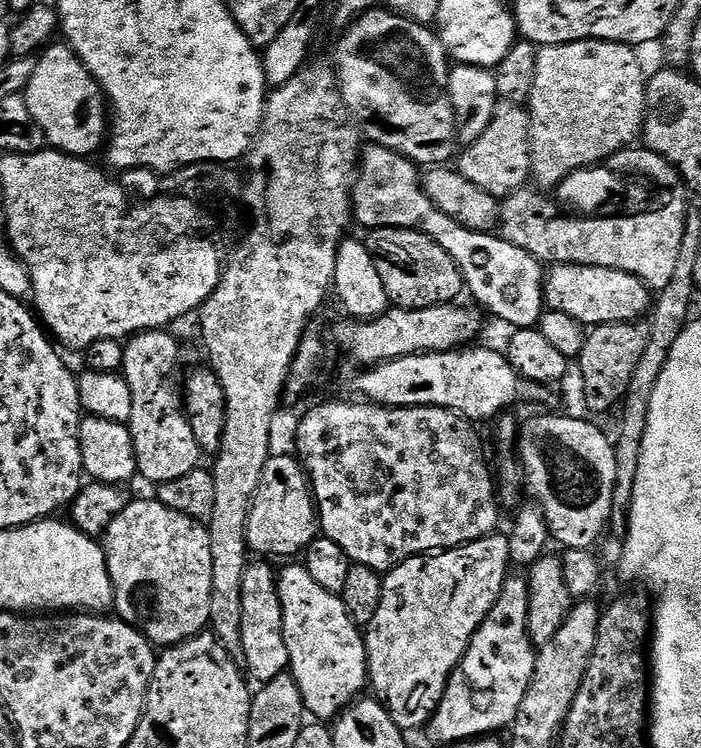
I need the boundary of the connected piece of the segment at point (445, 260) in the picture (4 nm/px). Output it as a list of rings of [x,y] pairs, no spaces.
[[[377,228],[367,233],[366,243],[376,260],[389,301],[398,308],[433,308],[461,299],[466,289],[460,267],[424,232],[412,228]]]

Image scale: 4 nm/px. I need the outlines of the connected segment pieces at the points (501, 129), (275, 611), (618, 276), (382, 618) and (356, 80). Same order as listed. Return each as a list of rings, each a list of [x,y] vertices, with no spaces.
[[[497,103],[494,118],[486,126],[482,138],[467,145],[459,153],[458,171],[474,186],[482,186],[497,198],[507,198],[511,192],[525,187],[532,176],[532,117],[523,104]]]
[[[249,563],[242,578],[242,646],[244,647],[242,660],[246,665],[247,675],[253,681],[256,679],[257,685],[260,686],[269,684],[274,678],[289,671],[278,572],[275,567],[272,569],[268,564],[271,563]]]
[[[557,264],[546,272],[545,299],[553,312],[570,314],[585,326],[644,320],[654,304],[654,292],[626,270],[606,270],[602,266]]]
[[[493,534],[463,544],[461,548],[411,556],[383,577],[382,602],[378,602],[378,614],[374,614],[366,626],[364,645],[368,651],[371,691],[377,692],[373,693],[383,701],[394,722],[402,730],[423,729],[438,710],[453,670],[468,653],[474,634],[490,610],[494,610],[494,602],[498,602],[498,594],[502,594],[502,586],[510,575],[511,564],[507,535]]]
[[[369,8],[347,28],[334,67],[342,104],[358,119],[373,116],[396,131],[378,133],[375,143],[379,147],[394,150],[417,166],[444,166],[455,161],[458,137],[448,93],[450,57],[439,35],[429,25],[387,8]]]

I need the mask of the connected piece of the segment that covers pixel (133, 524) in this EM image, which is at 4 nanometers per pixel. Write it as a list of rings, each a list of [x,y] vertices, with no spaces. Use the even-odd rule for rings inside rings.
[[[156,498],[133,499],[104,531],[102,547],[112,583],[115,615],[127,624],[136,624],[137,611],[144,619],[144,624],[142,623],[144,635],[157,649],[172,648],[175,644],[181,644],[200,635],[209,627],[214,566],[210,558],[210,534],[201,521],[191,520],[186,518],[186,514],[170,510]],[[146,594],[154,594],[154,607],[151,609],[146,606],[144,597]]]

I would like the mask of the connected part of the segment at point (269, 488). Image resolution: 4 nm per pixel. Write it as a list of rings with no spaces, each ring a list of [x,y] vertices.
[[[273,454],[269,456],[266,466],[262,470],[262,482],[258,482],[258,494],[254,494],[254,502],[252,503],[250,518],[246,526],[246,538],[248,539],[249,549],[251,549],[255,555],[257,552],[257,554],[260,555],[257,557],[260,558],[272,558],[268,556],[292,556],[288,558],[296,558],[318,539],[318,517],[316,515],[316,501],[312,495],[312,486],[308,478],[308,473],[304,471],[304,465],[300,463],[295,455],[279,456],[279,454]]]

